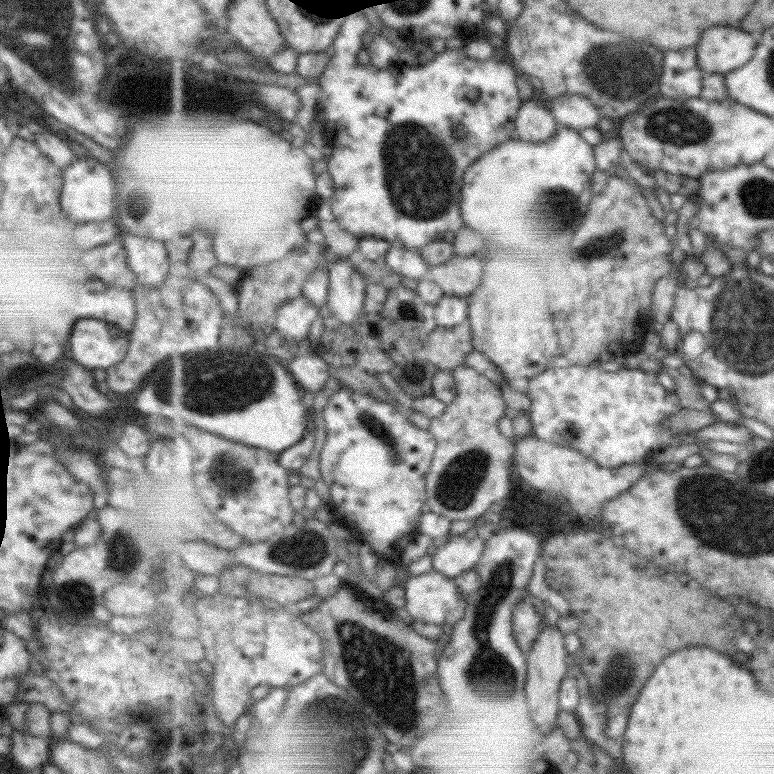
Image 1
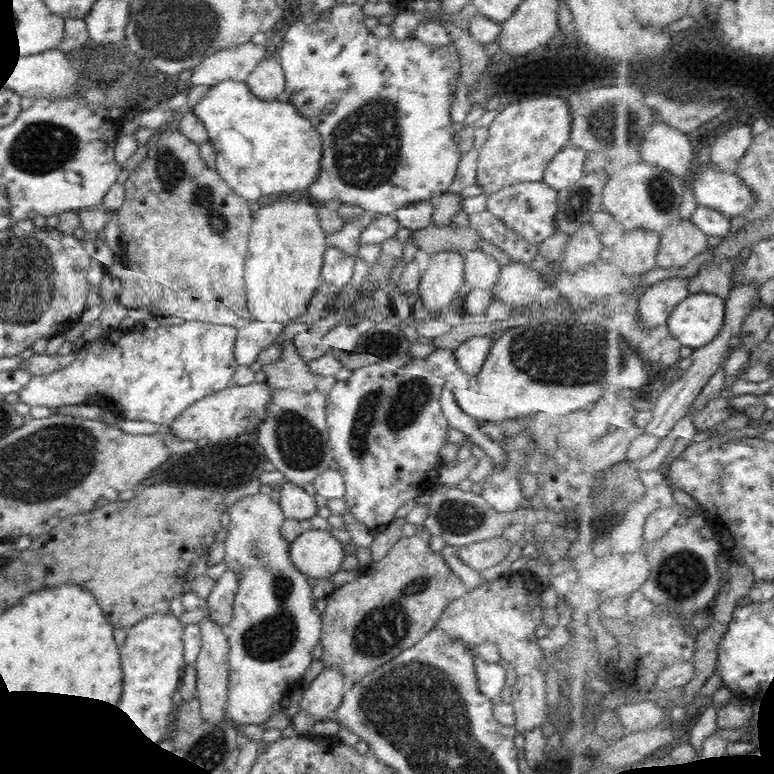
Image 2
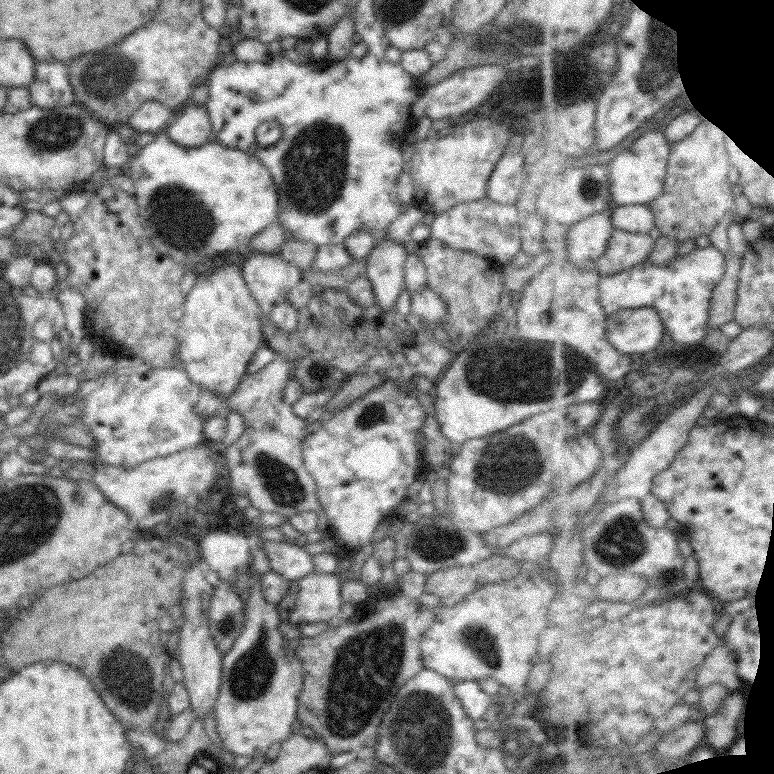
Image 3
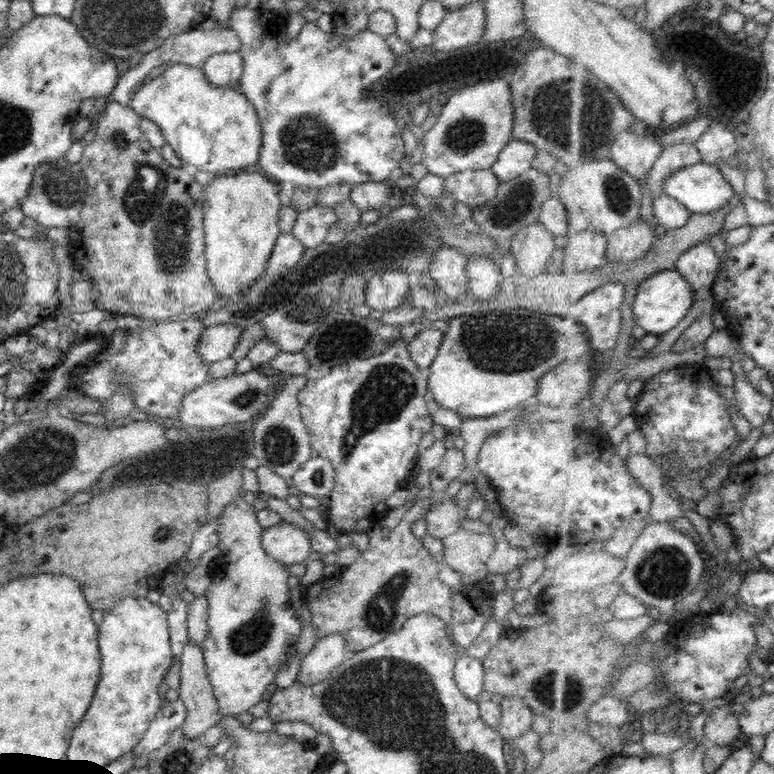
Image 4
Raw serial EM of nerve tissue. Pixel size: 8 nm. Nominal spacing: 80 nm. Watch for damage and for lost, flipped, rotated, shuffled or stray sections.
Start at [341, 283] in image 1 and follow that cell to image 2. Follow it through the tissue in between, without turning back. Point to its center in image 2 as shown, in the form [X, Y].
[443, 276]

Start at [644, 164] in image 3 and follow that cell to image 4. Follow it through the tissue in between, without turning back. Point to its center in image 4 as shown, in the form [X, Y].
[701, 188]

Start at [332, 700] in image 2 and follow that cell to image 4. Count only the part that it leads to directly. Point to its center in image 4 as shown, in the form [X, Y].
[329, 652]

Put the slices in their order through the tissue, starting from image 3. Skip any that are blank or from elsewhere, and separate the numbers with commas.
3, 1, 2, 4

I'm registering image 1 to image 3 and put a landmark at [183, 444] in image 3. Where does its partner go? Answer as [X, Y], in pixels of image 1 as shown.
[554, 441]

